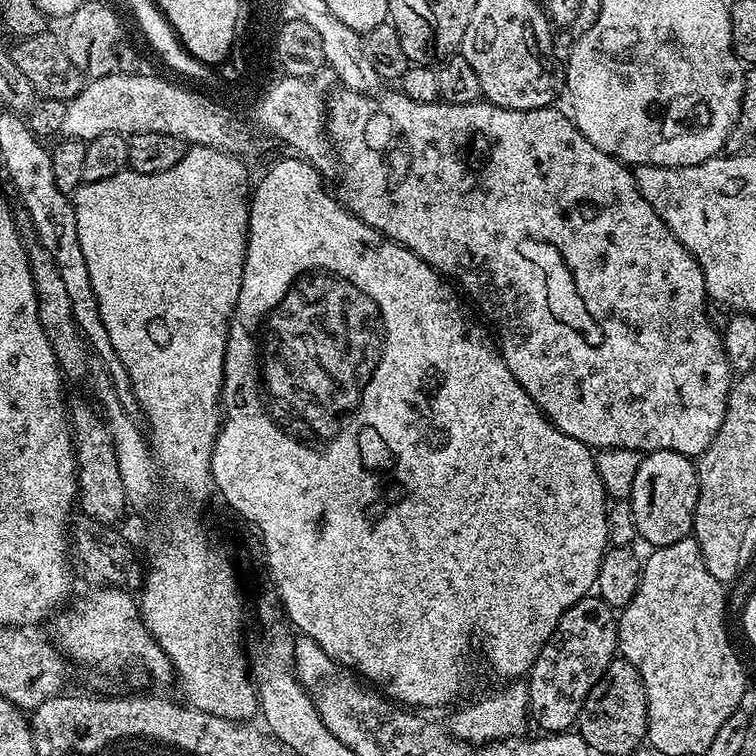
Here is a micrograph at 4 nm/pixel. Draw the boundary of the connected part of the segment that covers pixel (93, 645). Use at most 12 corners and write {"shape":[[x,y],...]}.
{"shape":[[92,591],[51,621],[73,665],[137,664],[156,680],[172,663],[144,625],[137,597]]}

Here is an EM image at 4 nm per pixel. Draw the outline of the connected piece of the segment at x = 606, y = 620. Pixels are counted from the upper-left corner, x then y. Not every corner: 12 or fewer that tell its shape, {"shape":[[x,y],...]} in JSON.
{"shape":[[589,594],[562,614],[526,680],[529,715],[569,731],[619,651]]}

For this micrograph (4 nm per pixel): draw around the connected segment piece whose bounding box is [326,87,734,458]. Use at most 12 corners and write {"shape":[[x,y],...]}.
{"shape":[[343,87],[340,203],[555,428],[699,458],[698,262],[567,111]]}

